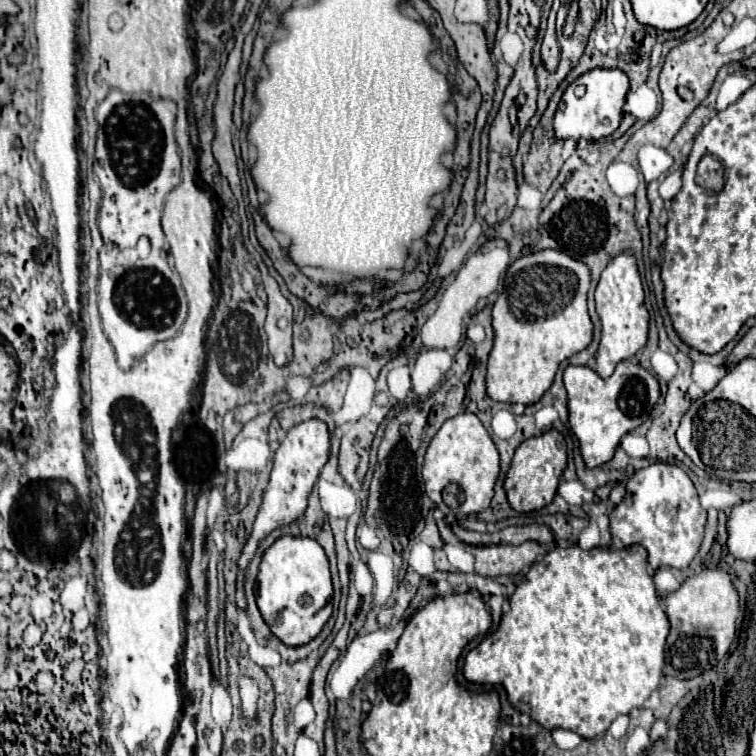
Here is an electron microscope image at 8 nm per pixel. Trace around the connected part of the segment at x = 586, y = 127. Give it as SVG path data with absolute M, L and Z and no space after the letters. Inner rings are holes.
M591 69L585 75L581 75L577 81L573 81L567 91L561 97L561 103L555 113L555 137L557 139L585 139L589 143L601 141L603 137L611 135L621 119L623 119L623 105L625 105L625 95L629 91L629 79L623 71L619 69ZM585 85L585 95L581 99L575 97L575 87Z

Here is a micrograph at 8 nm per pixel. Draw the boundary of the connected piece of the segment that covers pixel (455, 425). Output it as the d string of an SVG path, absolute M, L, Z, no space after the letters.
M459 413L443 423L443 427L433 437L423 465L423 481L425 493L437 507L449 513L449 507L441 501L441 491L449 483L459 483L465 491L465 503L459 507L459 513L471 515L481 513L489 507L495 495L495 483L499 479L499 451L489 437L483 423L473 413Z

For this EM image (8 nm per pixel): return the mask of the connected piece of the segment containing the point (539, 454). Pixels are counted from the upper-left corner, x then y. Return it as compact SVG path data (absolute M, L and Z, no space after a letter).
M549 429L539 437L531 437L523 441L515 451L513 463L505 479L509 505L521 513L539 511L545 505L549 505L557 495L557 487L565 467L567 467L567 445L563 435L557 429Z

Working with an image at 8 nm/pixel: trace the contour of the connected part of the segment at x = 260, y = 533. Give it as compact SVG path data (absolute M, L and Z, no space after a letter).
M311 419L311 421L305 421L301 425L295 425L287 437L281 441L279 449L275 451L275 461L273 461L273 469L271 469L271 479L269 479L269 485L263 493L263 503L259 507L259 513L257 513L257 519L255 519L255 525L253 525L253 531L251 531L251 537L249 541L245 543L243 547L243 553L239 557L239 575L237 575L237 607L241 611L247 609L245 605L245 579L247 579L247 567L261 543L261 539L265 539L269 533L273 533L277 527L281 525L289 525L289 523L295 523L303 513L305 513L305 507L307 507L307 499L311 495L311 489L315 485L315 481L319 479L319 473L323 469L323 465L327 463L329 459L329 449L331 449L331 443L329 443L329 431L327 431L327 425L317 421L317 419Z

